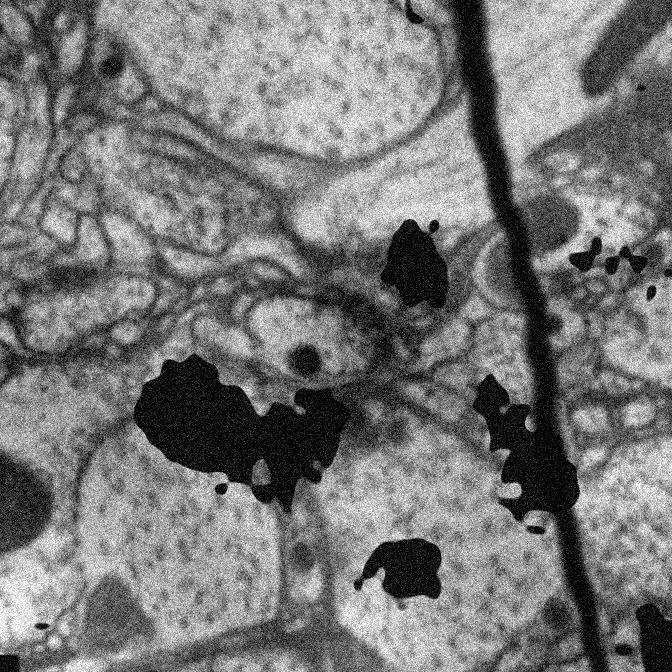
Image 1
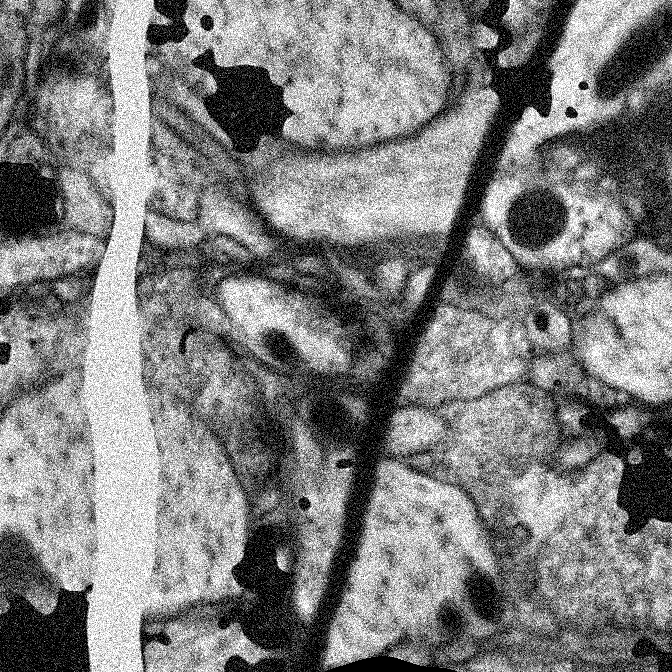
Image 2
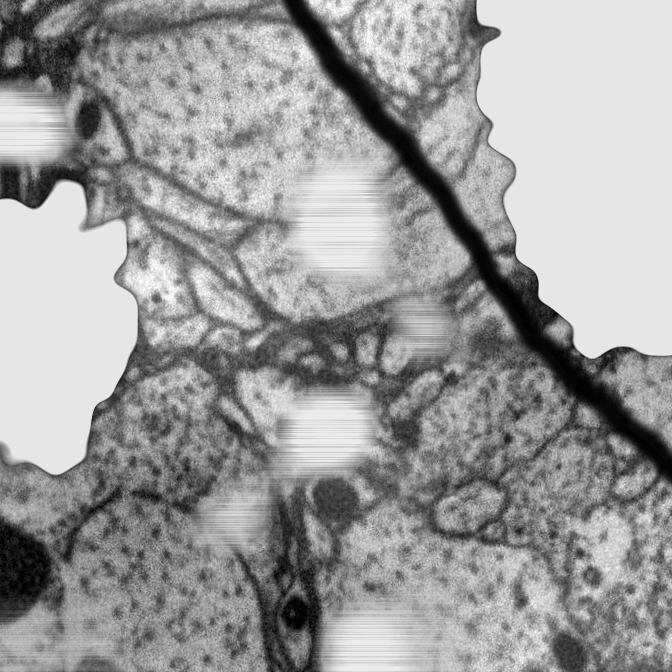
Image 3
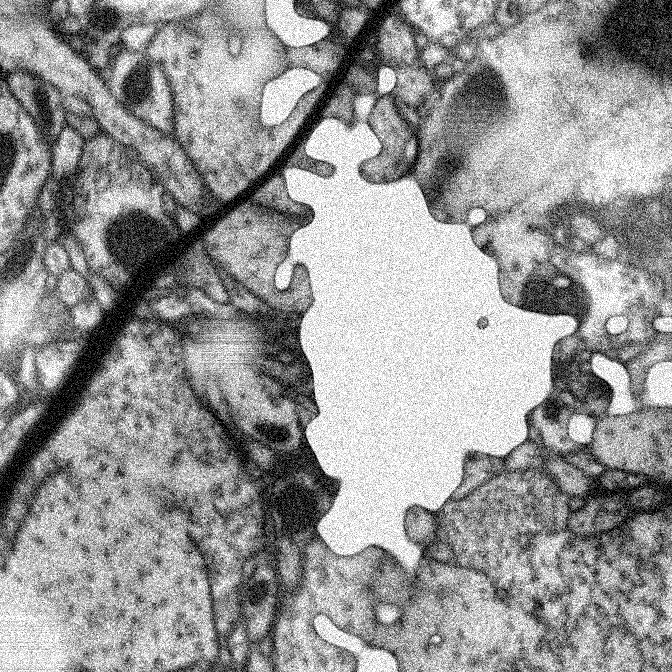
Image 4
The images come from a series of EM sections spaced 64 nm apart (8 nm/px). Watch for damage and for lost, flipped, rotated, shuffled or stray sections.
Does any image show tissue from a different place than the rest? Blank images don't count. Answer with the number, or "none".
none

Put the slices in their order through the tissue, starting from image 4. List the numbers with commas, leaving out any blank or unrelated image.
4, 3, 2, 1

